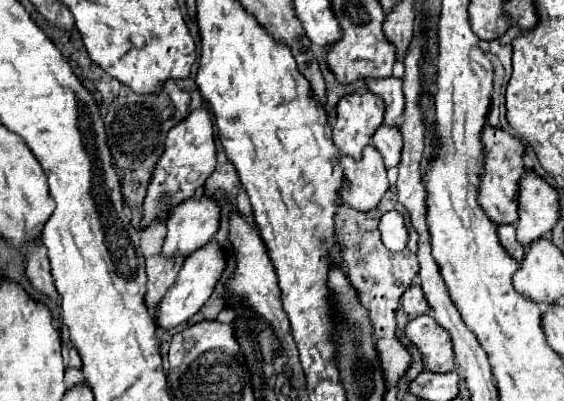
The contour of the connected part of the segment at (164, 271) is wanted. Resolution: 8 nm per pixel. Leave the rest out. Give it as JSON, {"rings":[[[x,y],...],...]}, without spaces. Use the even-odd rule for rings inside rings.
{"rings":[[[154,255],[146,259],[146,275],[148,275],[148,291],[146,291],[146,305],[158,305],[170,285],[176,281],[178,271],[184,265],[186,255]],[[166,289],[166,291],[164,291]]]}

